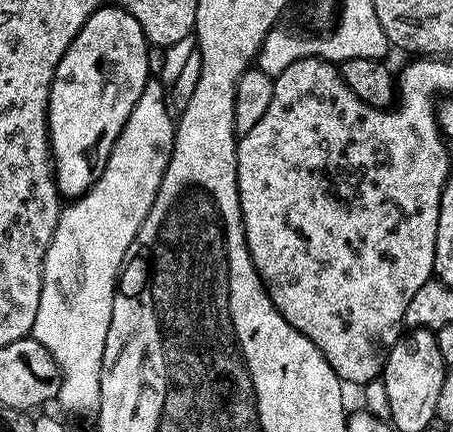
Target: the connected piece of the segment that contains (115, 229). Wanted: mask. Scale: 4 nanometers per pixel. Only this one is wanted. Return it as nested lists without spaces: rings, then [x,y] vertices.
[[[194,35],[183,37],[178,43],[166,47],[163,69],[157,76],[158,80],[150,80],[143,88],[143,96],[139,96],[127,124],[123,124],[123,132],[119,132],[99,180],[95,180],[86,194],[72,199],[62,209],[55,236],[51,236],[51,244],[43,260],[39,312],[35,312],[31,336],[36,342],[43,344],[47,352],[51,352],[59,371],[56,401],[61,402],[62,408],[73,414],[92,415],[101,404],[103,348],[107,344],[107,328],[111,328],[111,308],[113,294],[117,290],[117,276],[125,265],[127,248],[131,248],[139,228],[143,228],[143,220],[147,220],[147,212],[151,212],[151,204],[155,204],[163,172],[171,160],[175,118],[174,115],[169,115],[171,102],[167,97],[167,88],[171,88],[179,80],[181,70],[193,53],[196,53]]]

